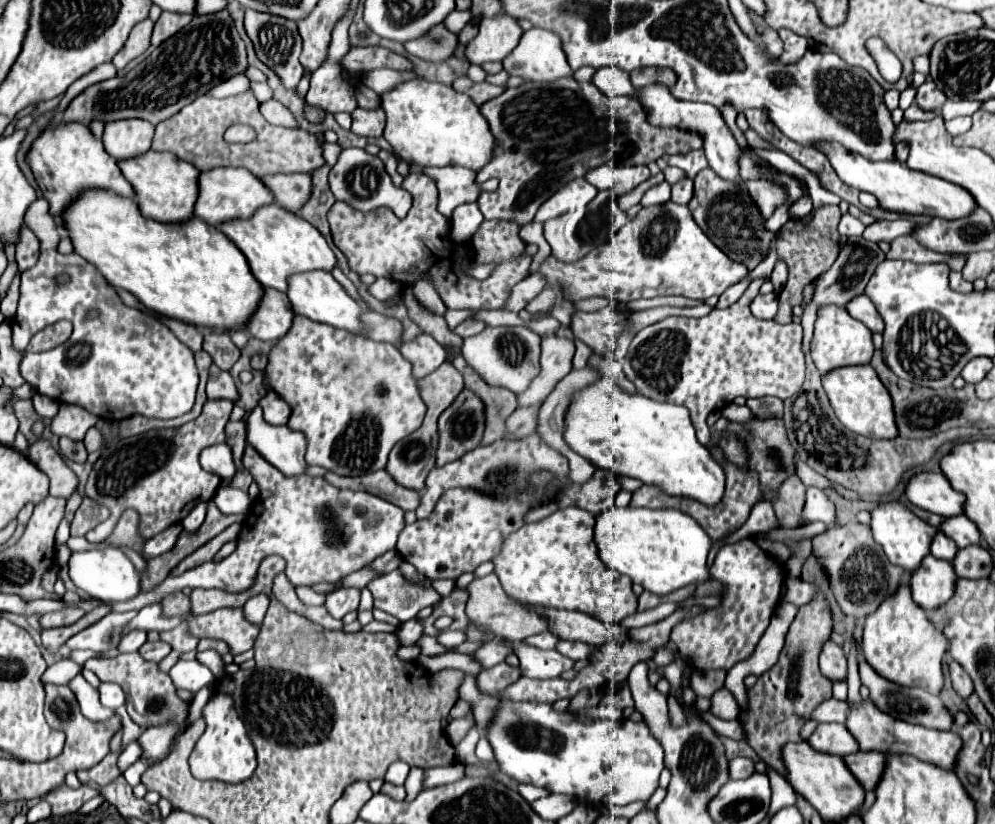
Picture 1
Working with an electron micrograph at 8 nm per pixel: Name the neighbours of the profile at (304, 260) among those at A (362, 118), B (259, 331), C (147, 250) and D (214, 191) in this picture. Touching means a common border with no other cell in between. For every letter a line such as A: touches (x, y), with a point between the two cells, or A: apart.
A: apart
B: touches (276, 289)
C: touches (243, 254)
D: touches (249, 217)

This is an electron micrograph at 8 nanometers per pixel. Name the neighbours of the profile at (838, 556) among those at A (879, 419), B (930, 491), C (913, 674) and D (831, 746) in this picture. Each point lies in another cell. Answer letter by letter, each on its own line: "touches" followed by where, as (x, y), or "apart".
A: apart
B: apart
C: touches (886, 598)
D: apart

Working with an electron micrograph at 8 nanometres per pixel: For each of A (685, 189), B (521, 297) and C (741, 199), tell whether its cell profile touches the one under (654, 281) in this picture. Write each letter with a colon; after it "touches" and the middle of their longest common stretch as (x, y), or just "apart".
A: touches (678, 202)
B: touches (543, 275)
C: touches (713, 242)

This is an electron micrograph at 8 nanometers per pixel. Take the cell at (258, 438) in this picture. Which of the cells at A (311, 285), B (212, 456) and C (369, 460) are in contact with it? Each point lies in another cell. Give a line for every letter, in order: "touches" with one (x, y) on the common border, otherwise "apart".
A: apart
B: apart
C: touches (306, 442)

